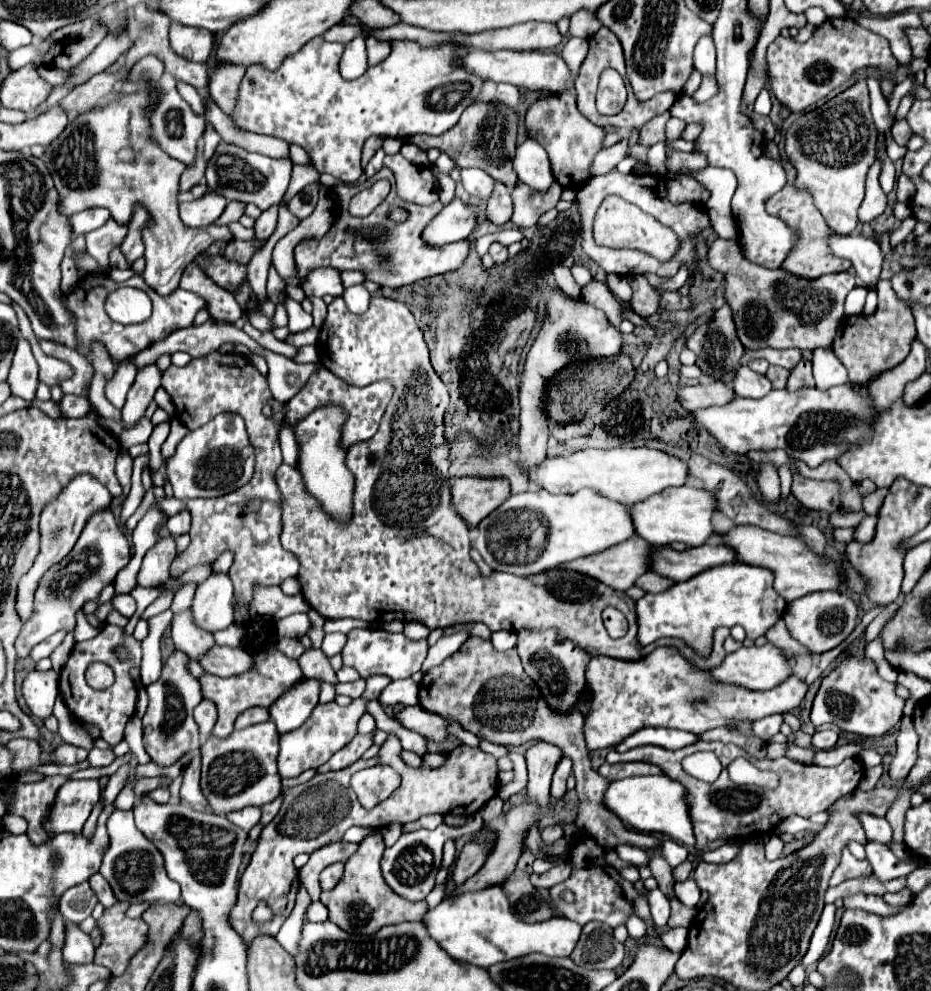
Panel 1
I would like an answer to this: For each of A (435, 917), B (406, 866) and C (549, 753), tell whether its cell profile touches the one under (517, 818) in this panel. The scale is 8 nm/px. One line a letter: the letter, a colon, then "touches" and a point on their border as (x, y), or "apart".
A: touches (474, 891)
B: touches (482, 818)
C: touches (532, 804)

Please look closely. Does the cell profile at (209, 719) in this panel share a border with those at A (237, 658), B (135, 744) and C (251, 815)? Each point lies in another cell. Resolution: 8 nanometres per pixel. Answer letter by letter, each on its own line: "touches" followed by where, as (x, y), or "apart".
A: apart
B: apart
C: apart

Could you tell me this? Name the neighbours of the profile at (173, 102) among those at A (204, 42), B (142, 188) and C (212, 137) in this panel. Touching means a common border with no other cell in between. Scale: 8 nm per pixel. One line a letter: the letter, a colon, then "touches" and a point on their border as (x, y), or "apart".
A: apart
B: touches (152, 130)
C: touches (204, 131)

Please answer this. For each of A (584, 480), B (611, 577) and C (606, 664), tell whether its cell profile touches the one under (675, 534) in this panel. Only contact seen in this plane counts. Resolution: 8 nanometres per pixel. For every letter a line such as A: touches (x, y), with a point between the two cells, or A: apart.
A: touches (657, 492)
B: touches (643, 539)
C: apart

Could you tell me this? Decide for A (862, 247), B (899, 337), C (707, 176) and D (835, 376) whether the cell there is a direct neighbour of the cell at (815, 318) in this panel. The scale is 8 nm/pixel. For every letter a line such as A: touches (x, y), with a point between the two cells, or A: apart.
A: touches (855, 276)
B: touches (836, 331)
C: touches (729, 238)
D: touches (822, 348)

